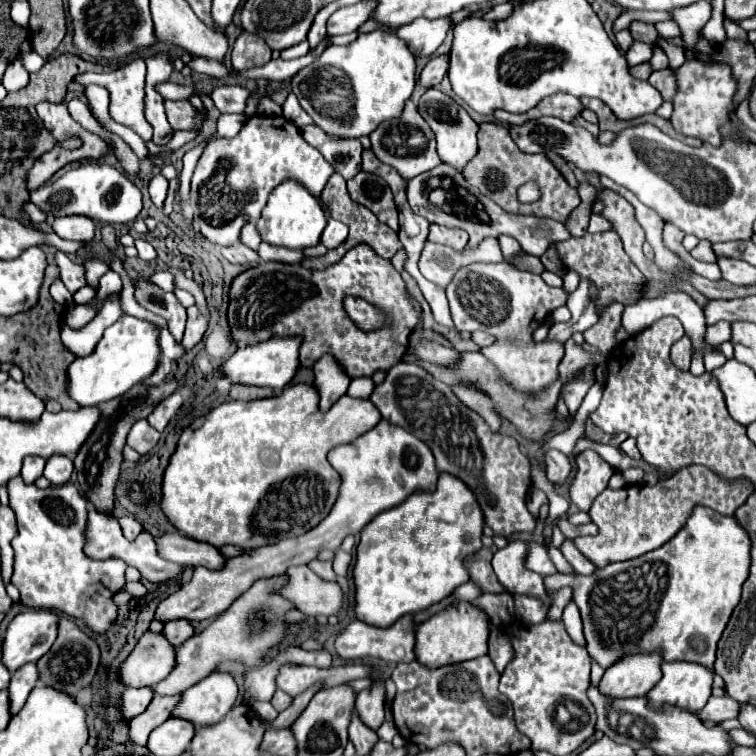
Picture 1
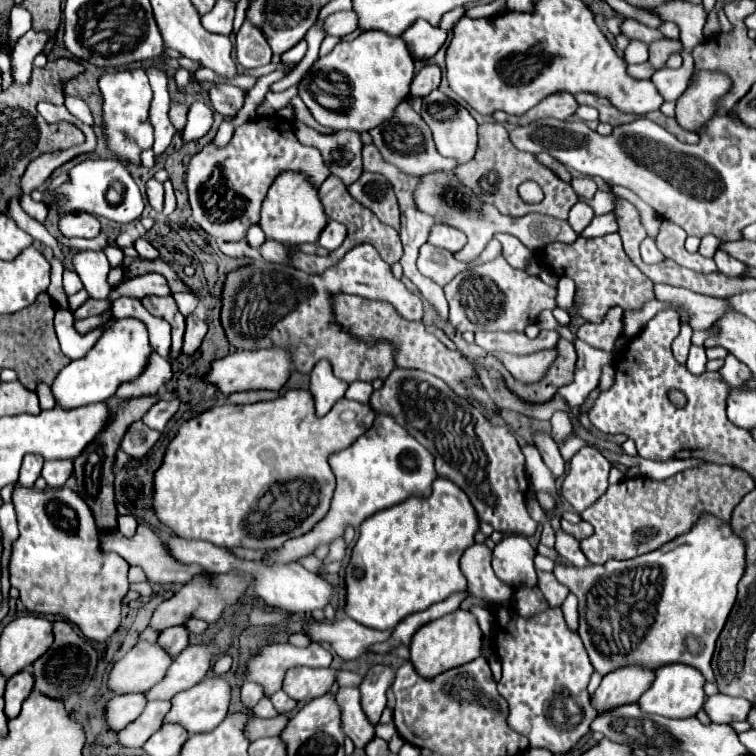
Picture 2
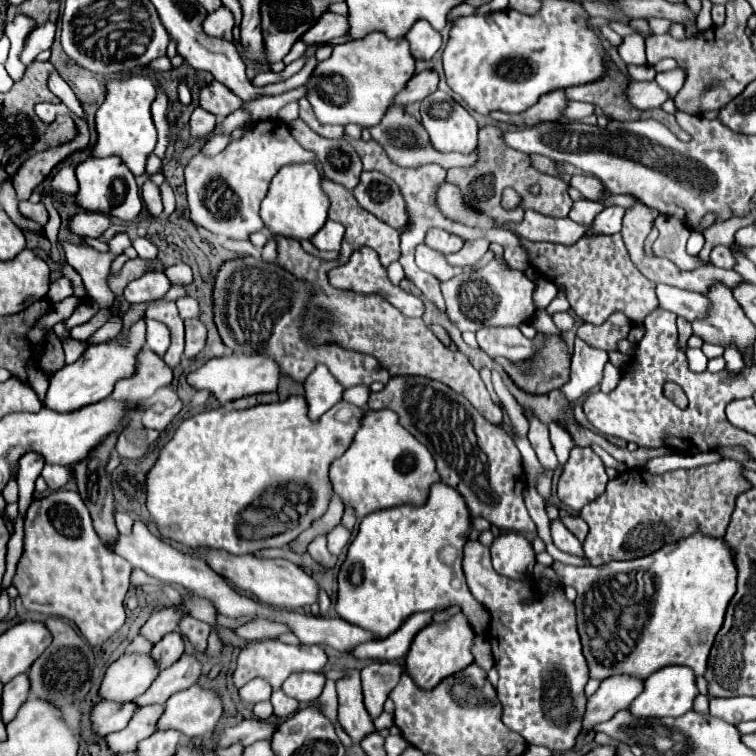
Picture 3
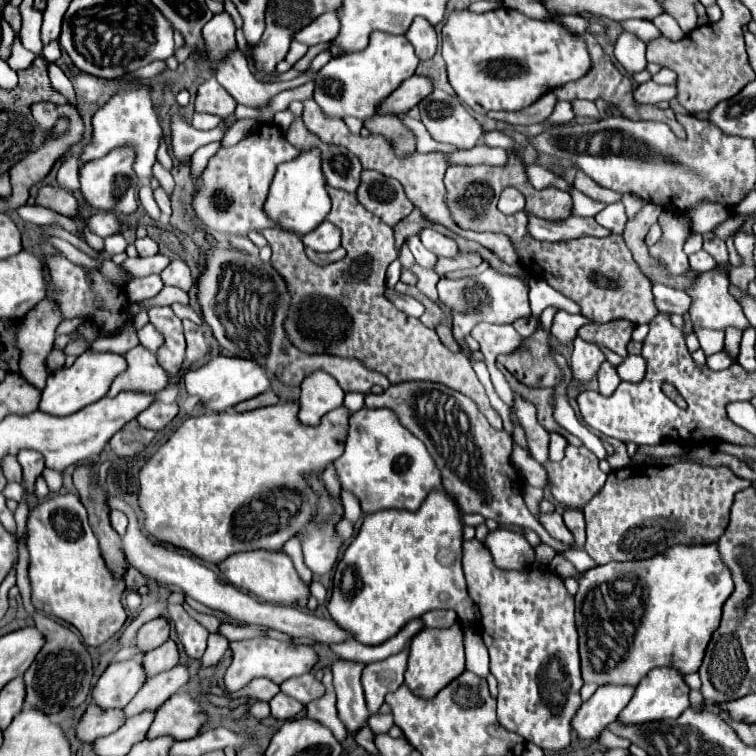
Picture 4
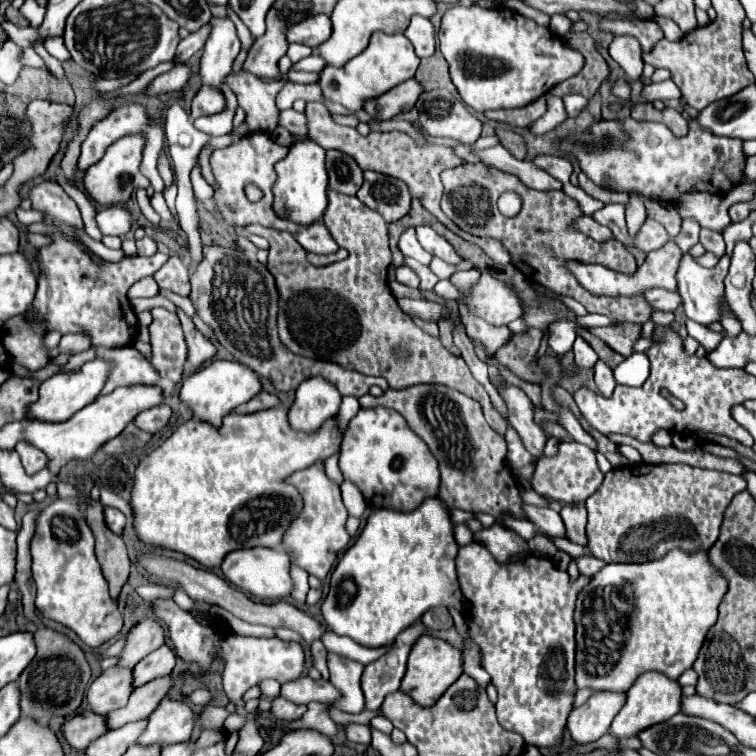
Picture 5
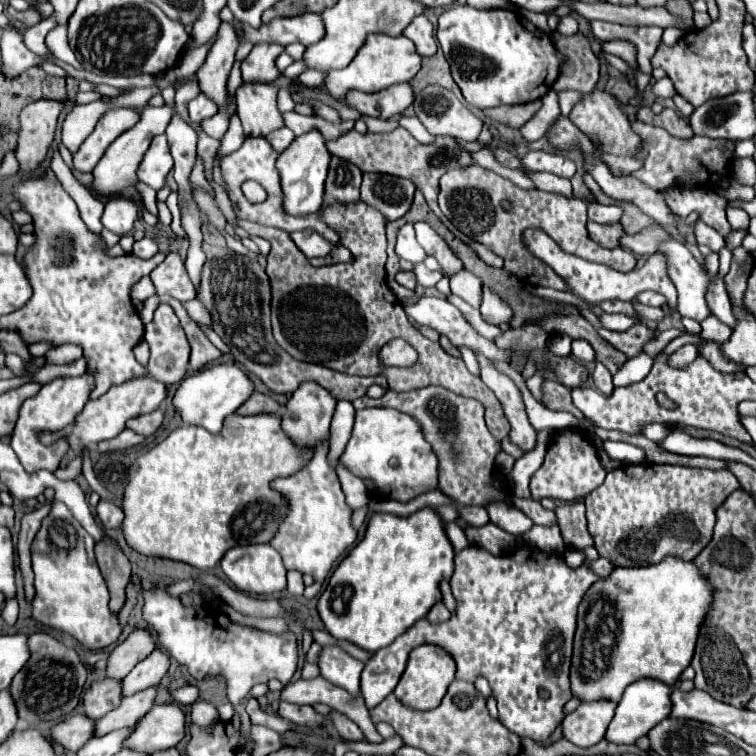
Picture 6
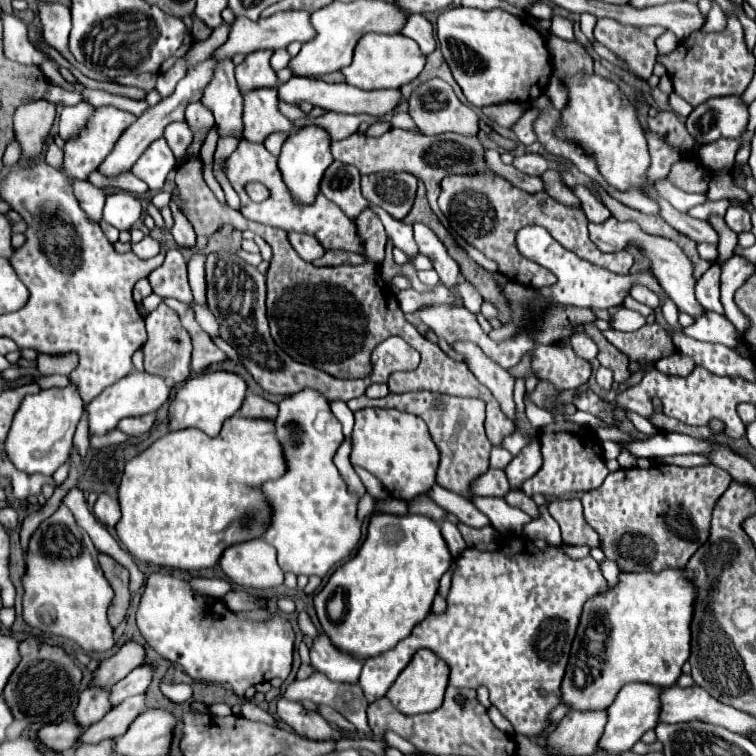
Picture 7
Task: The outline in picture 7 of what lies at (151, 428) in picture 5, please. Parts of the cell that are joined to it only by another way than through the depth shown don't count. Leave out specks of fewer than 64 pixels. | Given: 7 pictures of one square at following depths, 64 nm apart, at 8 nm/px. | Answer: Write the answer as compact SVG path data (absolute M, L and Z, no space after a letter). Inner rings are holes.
M146 414L146 416L138 416L138 418L124 418L118 424L118 430L128 434L128 436L140 436L144 432L148 432L154 424L154 414Z

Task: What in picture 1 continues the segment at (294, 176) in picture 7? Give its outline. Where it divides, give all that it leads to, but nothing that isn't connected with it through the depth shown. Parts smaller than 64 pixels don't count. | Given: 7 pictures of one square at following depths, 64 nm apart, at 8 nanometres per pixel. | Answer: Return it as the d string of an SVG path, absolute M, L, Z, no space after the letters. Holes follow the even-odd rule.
M284 180L270 192L268 204L264 206L262 216L256 224L264 242L276 244L276 246L286 246L292 250L316 246L320 242L320 234L322 234L324 226L326 226L326 214L324 214L320 202L296 180Z

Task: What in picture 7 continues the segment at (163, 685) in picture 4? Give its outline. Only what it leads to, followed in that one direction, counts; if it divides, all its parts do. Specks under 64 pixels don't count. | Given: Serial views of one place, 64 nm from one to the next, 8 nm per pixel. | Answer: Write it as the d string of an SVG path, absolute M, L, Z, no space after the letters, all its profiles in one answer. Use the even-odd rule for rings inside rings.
M144 694L126 698L122 704L114 706L100 722L88 726L80 734L80 744L100 744L102 740L114 740L122 736L132 720L144 710Z

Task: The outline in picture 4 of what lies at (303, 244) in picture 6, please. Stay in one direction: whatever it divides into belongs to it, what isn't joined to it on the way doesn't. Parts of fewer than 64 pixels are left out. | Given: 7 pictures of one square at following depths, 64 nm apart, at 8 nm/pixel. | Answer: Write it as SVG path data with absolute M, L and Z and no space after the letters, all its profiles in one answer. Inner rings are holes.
M324 220L318 228L300 236L300 240L304 246L308 246L316 252L332 252L340 246L340 232L336 226L332 226L330 222Z

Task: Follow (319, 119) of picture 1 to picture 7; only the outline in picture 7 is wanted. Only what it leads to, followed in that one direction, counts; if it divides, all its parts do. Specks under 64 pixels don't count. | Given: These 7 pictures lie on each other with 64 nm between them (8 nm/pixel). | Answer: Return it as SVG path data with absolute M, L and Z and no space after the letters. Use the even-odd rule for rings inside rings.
M366 34L362 40L358 40L354 48L354 60L342 70L342 74L346 76L348 84L360 90L382 90L412 82L422 72L424 64L426 56L420 52L420 48L416 48L416 42L404 34Z

